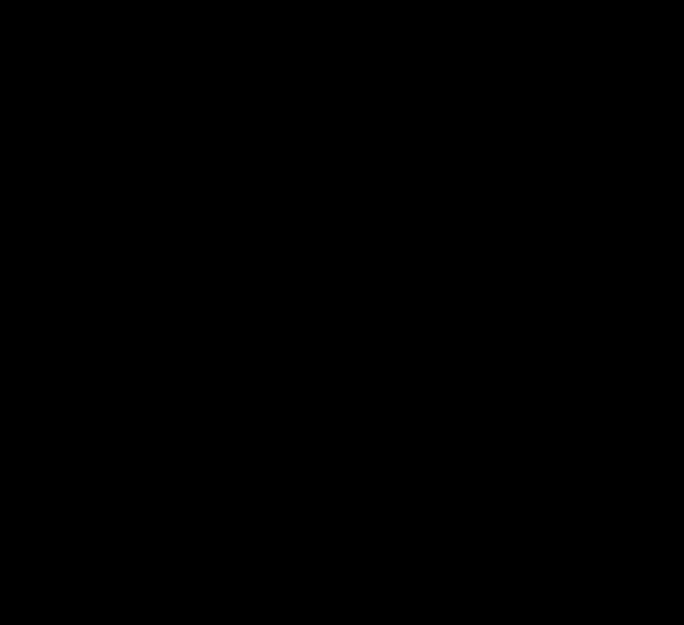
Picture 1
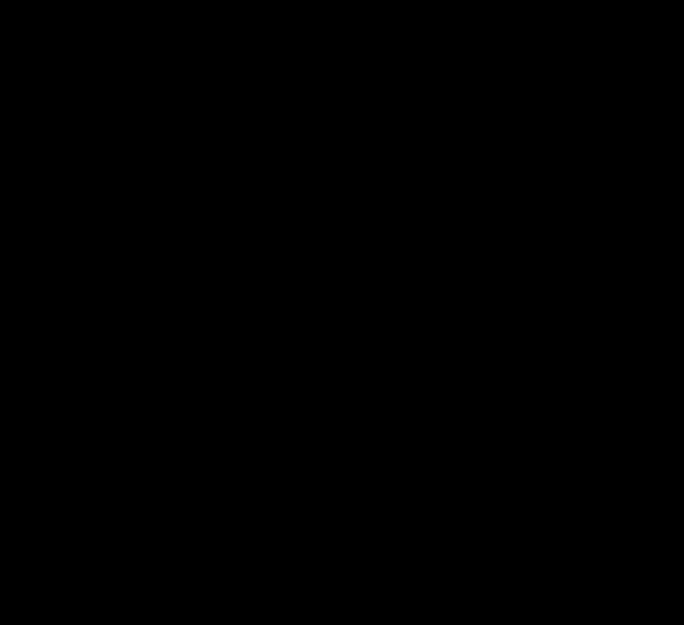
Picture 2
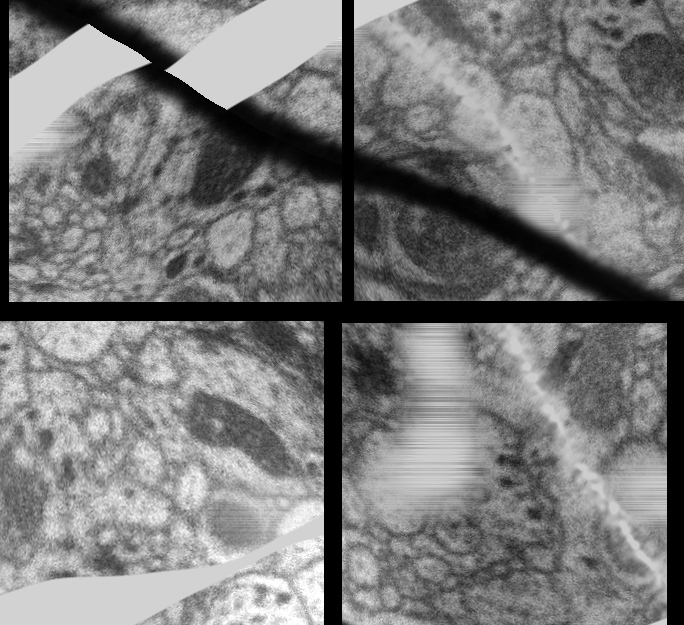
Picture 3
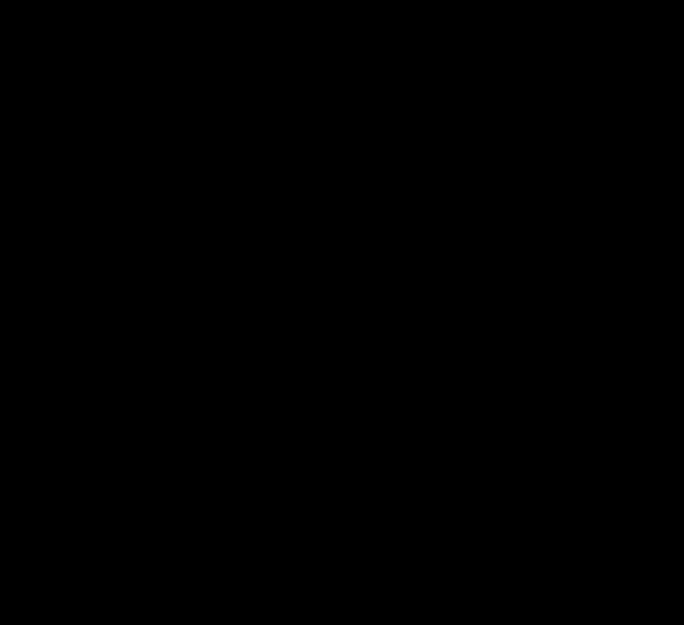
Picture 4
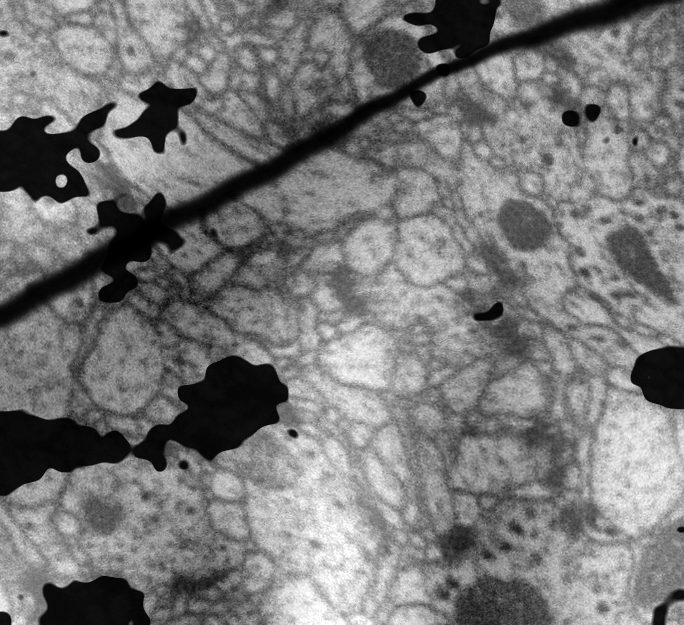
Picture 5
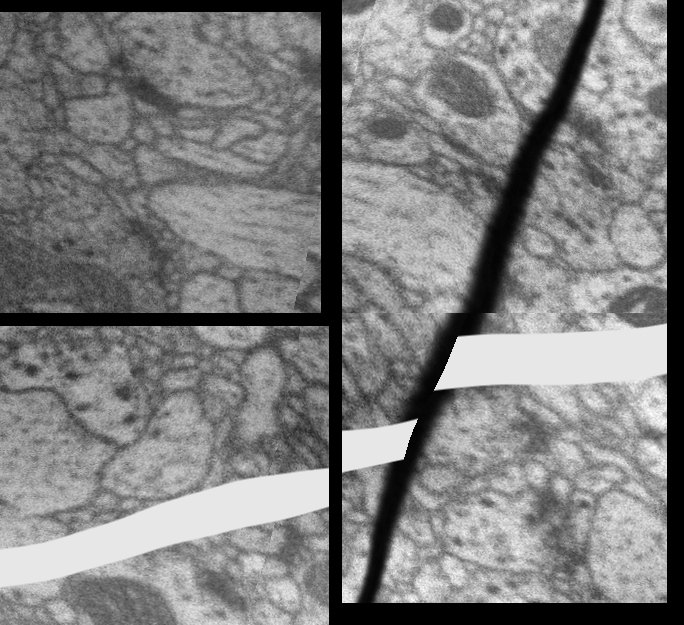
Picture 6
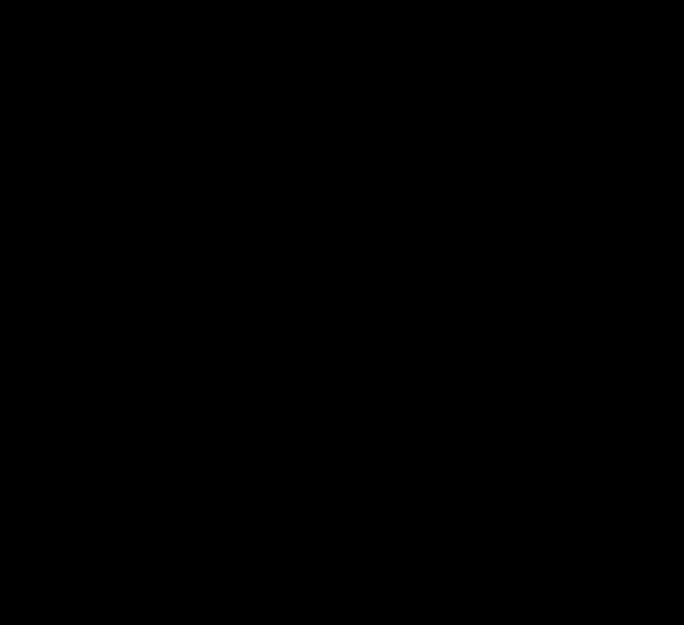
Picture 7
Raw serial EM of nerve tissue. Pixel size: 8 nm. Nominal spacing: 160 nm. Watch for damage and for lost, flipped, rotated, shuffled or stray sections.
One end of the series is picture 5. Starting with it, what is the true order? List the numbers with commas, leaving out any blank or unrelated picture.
5, 6, 3

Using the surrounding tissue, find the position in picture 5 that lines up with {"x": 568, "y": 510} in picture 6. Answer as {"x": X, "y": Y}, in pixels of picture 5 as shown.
{"x": 578, "y": 419}

